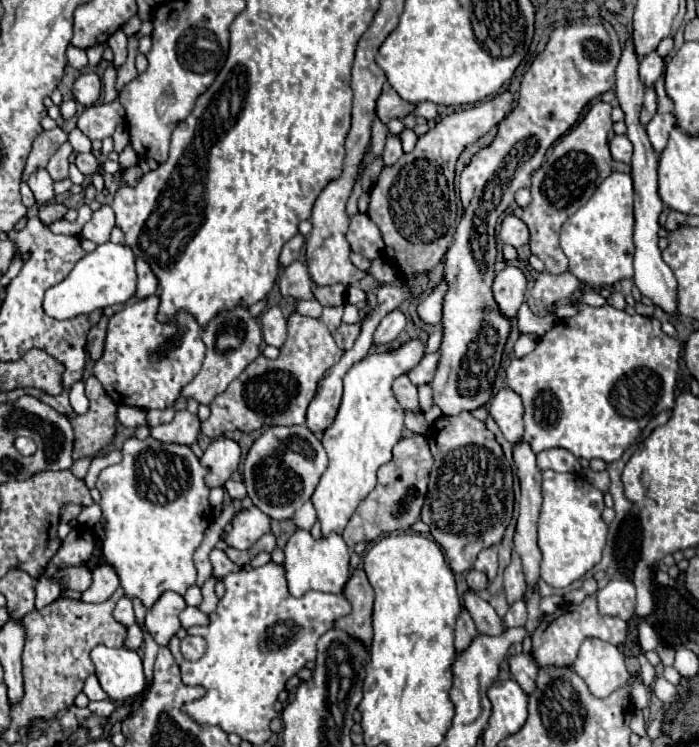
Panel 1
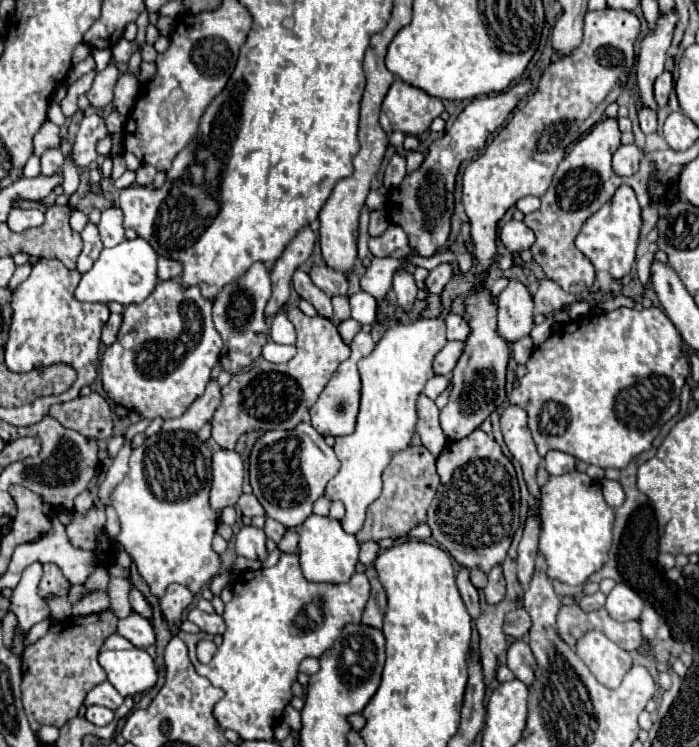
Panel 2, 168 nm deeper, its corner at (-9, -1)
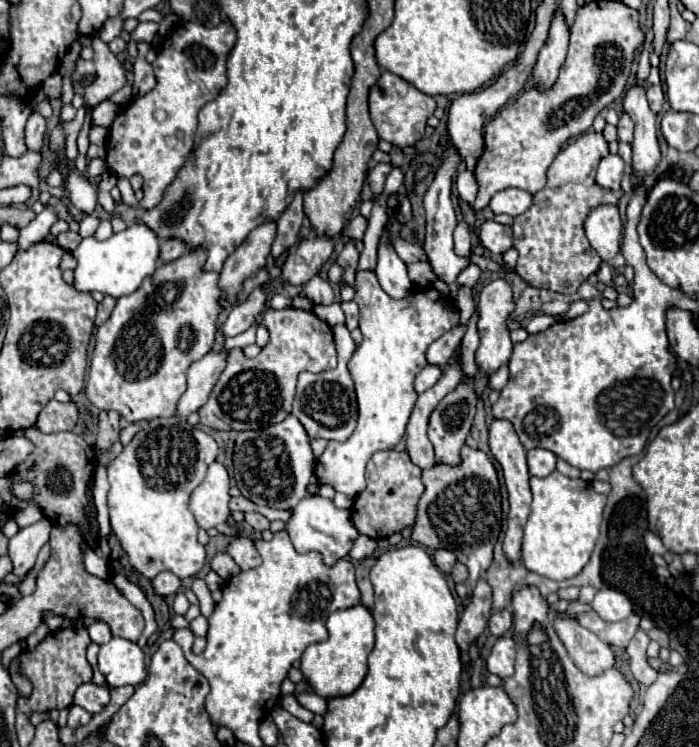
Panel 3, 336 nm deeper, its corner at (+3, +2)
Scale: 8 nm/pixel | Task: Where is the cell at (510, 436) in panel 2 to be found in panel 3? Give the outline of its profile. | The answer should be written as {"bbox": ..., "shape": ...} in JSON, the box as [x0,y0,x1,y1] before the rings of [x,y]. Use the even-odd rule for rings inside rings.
{"bbox":[490,420,532,560],"shape":[[[494,420],[490,424],[490,452],[492,456],[498,460],[498,464],[502,466],[502,474],[504,474],[504,484],[508,490],[508,502],[510,502],[510,510],[508,510],[508,530],[504,536],[504,554],[508,560],[520,560],[520,546],[522,546],[522,530],[524,524],[530,516],[530,502],[532,502],[532,494],[530,494],[530,474],[528,474],[528,464],[526,464],[526,450],[520,444],[512,424],[508,424],[508,420]]]}

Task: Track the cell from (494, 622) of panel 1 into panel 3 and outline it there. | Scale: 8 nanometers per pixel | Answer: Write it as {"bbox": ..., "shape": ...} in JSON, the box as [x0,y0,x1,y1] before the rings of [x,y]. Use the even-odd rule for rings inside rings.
{"bbox":[434,550,456,574],"shape":[[[436,550],[436,552],[434,552],[434,562],[436,562],[436,566],[438,566],[444,574],[450,574],[452,564],[456,562],[456,556],[454,556],[450,550]]]}

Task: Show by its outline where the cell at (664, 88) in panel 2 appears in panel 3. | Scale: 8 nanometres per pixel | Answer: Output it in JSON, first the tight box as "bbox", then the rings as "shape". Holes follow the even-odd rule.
{"bbox":[646,86,664,114],"shape":[[[652,86],[648,92],[646,92],[646,98],[650,102],[650,108],[654,114],[662,112],[662,104],[664,104],[664,92],[662,92],[662,86]]]}

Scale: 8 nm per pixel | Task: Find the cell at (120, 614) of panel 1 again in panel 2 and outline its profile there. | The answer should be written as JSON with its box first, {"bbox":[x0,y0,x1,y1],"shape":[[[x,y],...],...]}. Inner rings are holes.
{"bbox":[118,611,154,648],"shape":[[[132,611],[128,617],[118,621],[118,635],[130,639],[137,648],[154,645],[154,631],[148,619],[144,619],[140,613]]]}

